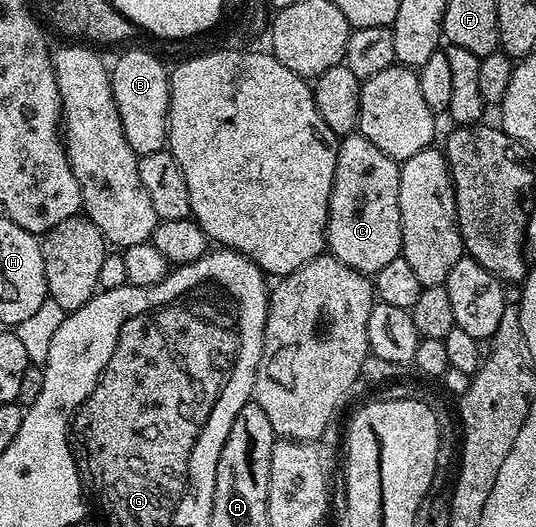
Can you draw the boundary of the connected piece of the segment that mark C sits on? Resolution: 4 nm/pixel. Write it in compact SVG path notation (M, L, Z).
M354 132L344 135L337 146L337 163L329 197L329 219L325 225L327 250L332 257L372 276L401 253L399 176L401 167L371 140Z

